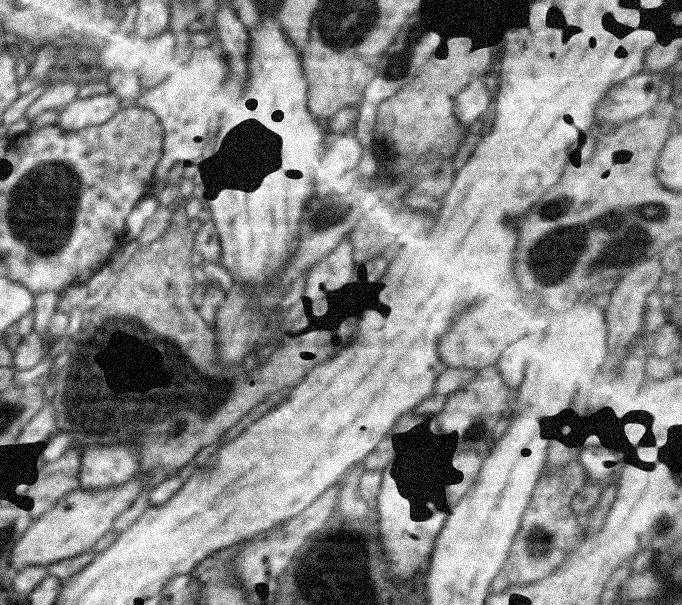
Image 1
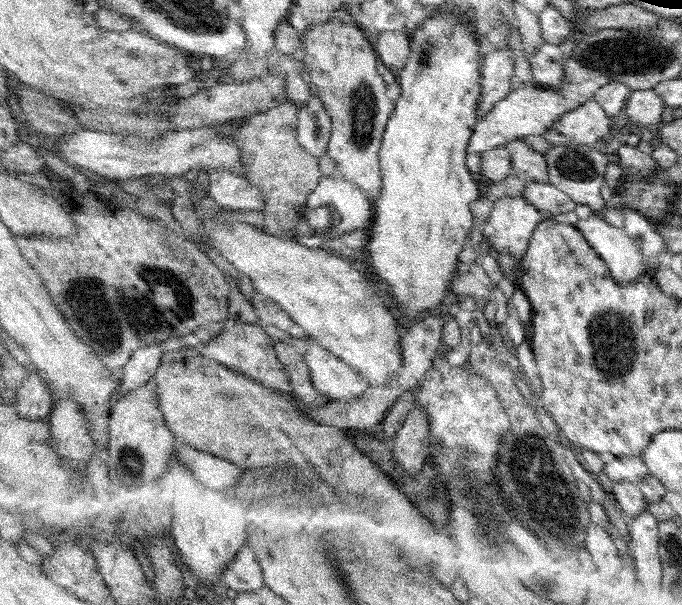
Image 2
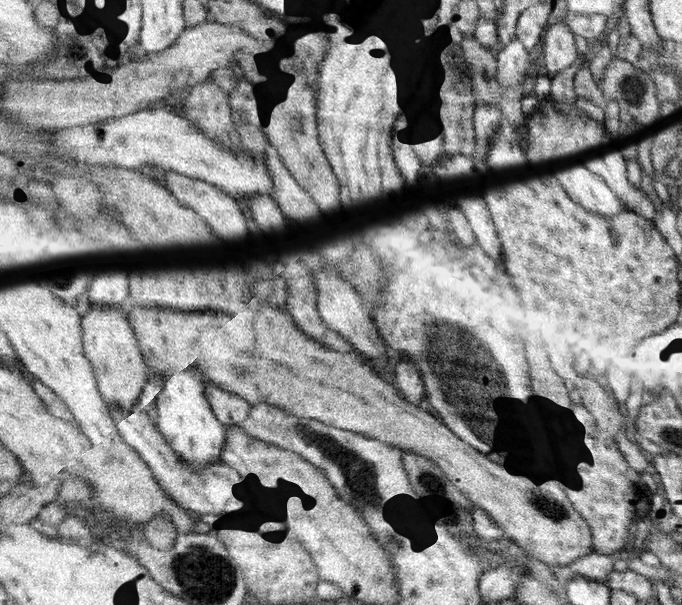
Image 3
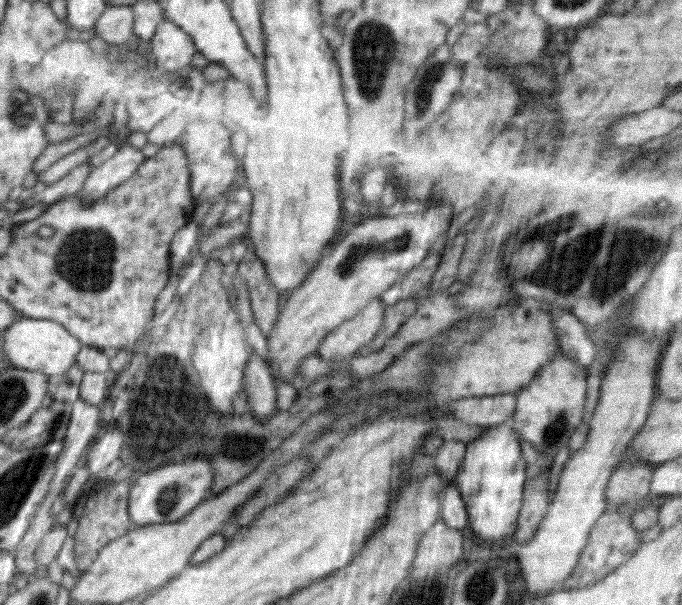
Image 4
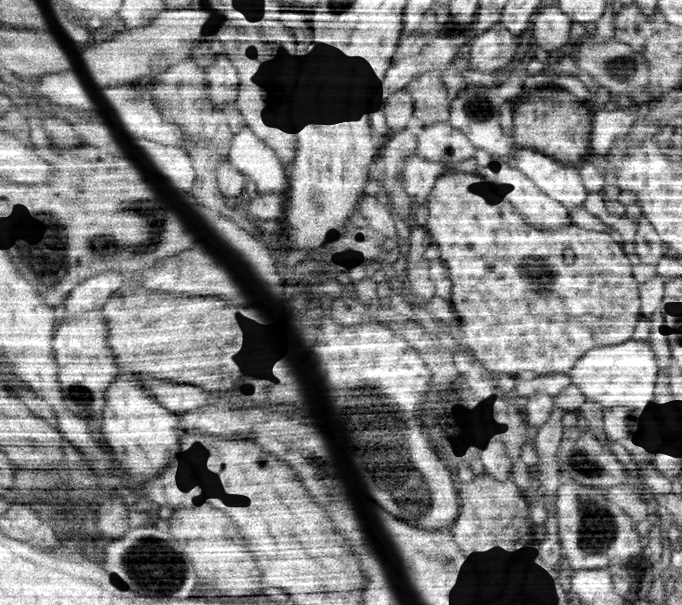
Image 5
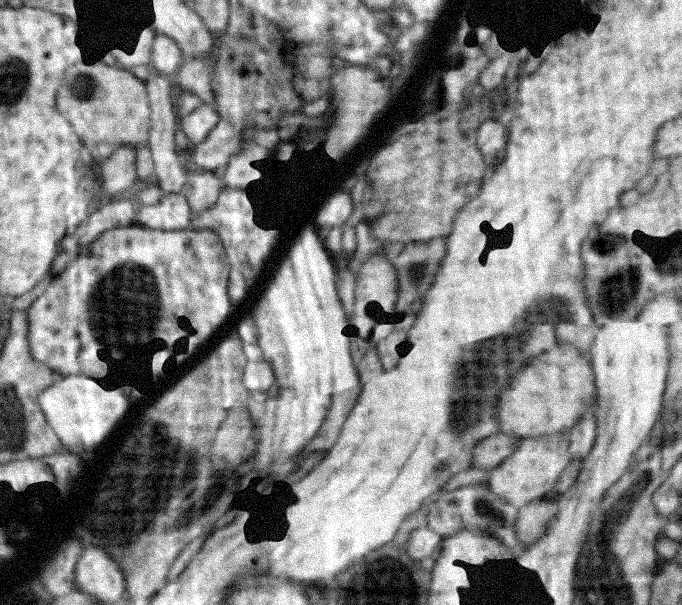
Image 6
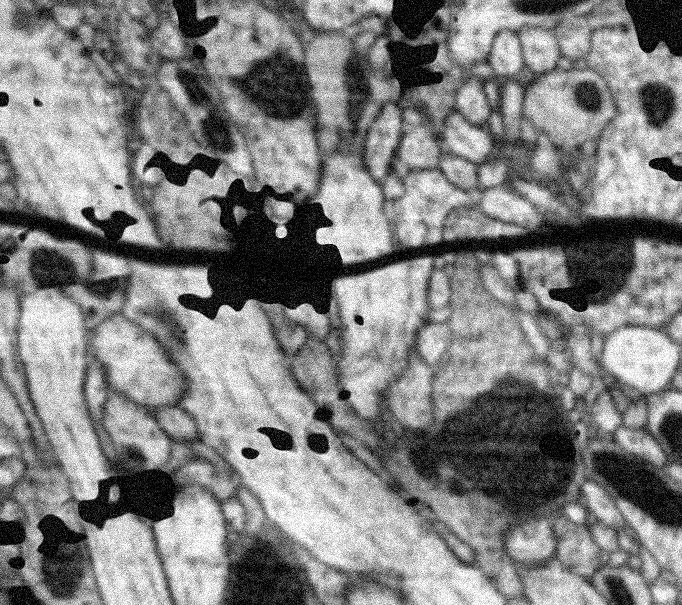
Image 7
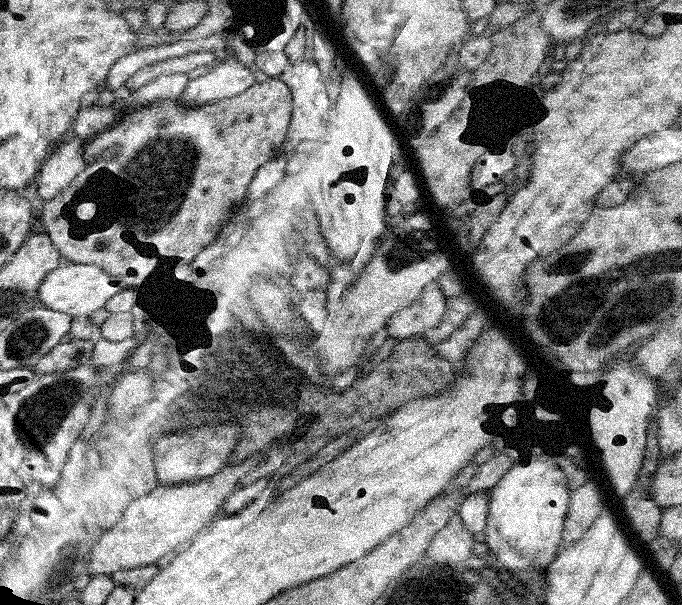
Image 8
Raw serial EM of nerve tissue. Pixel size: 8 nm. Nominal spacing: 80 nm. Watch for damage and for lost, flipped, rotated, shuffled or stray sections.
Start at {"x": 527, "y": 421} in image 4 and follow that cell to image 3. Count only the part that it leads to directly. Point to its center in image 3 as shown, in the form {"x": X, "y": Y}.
{"x": 112, "y": 346}

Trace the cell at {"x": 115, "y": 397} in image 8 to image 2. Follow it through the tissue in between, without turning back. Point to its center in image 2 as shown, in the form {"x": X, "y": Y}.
{"x": 601, "y": 548}

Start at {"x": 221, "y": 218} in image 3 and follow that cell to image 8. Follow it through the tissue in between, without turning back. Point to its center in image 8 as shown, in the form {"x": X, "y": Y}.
{"x": 495, "y": 162}

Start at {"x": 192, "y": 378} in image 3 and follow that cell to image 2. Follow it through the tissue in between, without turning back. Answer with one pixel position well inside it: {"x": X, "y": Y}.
{"x": 209, "y": 522}

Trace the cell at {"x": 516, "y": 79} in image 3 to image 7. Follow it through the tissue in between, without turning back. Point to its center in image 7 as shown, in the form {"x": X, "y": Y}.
{"x": 472, "y": 101}

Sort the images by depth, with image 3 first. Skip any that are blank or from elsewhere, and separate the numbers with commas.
3, 5, 2, 4, 8, 1, 7, 6

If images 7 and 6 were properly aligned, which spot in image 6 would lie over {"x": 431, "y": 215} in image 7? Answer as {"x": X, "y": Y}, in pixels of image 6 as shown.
{"x": 240, "y": 235}

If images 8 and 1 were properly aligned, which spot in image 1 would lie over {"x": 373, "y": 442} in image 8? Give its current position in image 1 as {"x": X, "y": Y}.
{"x": 292, "y": 408}

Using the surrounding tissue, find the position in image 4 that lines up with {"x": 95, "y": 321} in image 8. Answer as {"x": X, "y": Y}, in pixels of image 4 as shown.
{"x": 72, "y": 382}

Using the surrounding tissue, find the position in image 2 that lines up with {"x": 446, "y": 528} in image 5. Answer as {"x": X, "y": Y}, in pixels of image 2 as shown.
{"x": 570, "y": 597}

